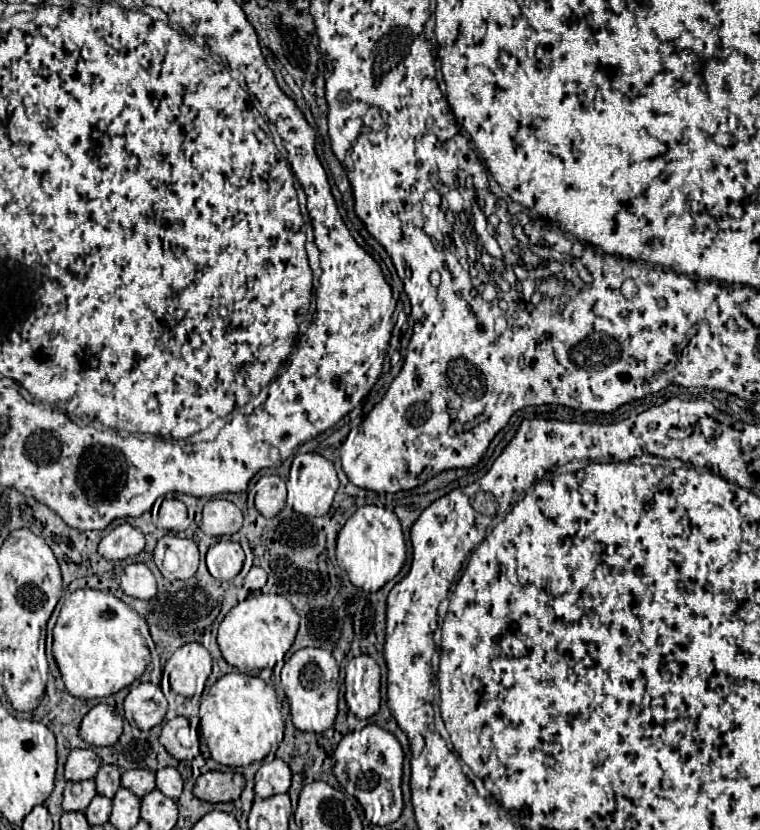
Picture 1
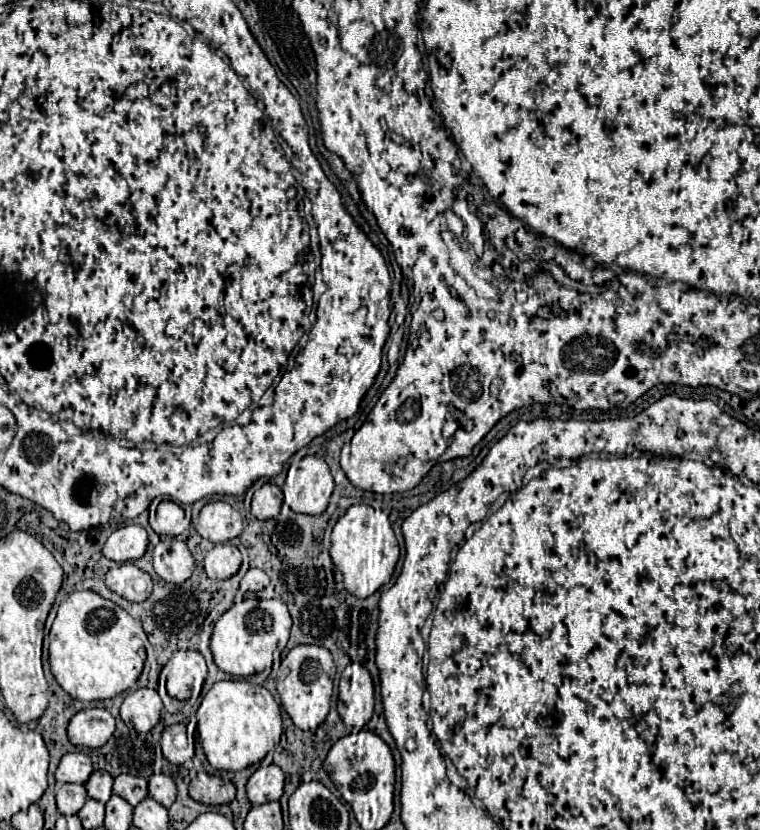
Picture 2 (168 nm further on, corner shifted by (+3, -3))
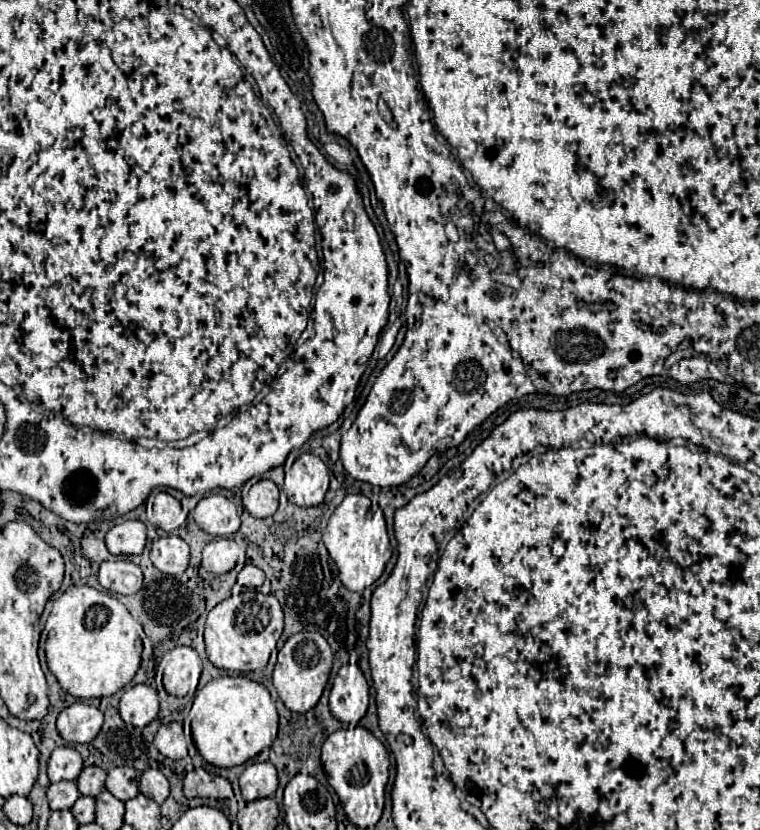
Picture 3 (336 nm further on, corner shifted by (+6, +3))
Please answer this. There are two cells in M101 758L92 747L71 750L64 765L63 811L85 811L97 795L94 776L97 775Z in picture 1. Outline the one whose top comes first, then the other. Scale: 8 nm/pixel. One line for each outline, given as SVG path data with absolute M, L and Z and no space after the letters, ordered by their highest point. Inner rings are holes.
M92 747L71 750L65 761L64 778L70 782L94 779L101 765L101 758Z
M94 779L77 782L65 781L62 809L63 811L85 811L91 800L97 795Z

